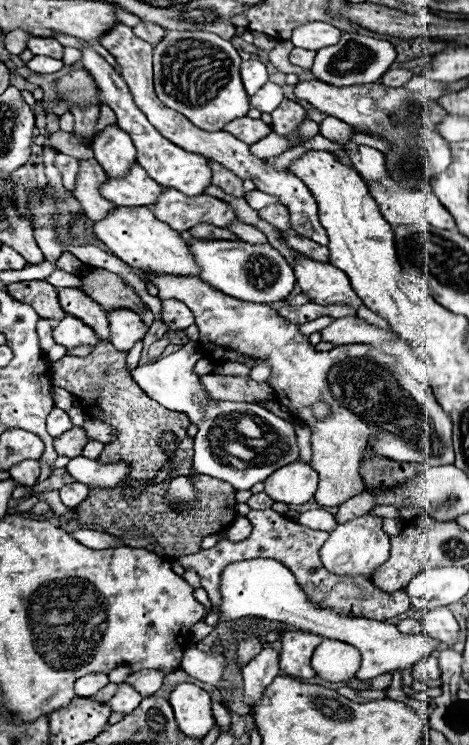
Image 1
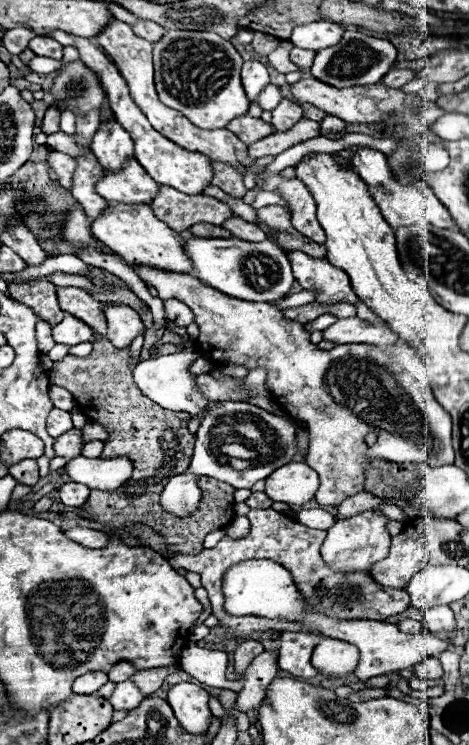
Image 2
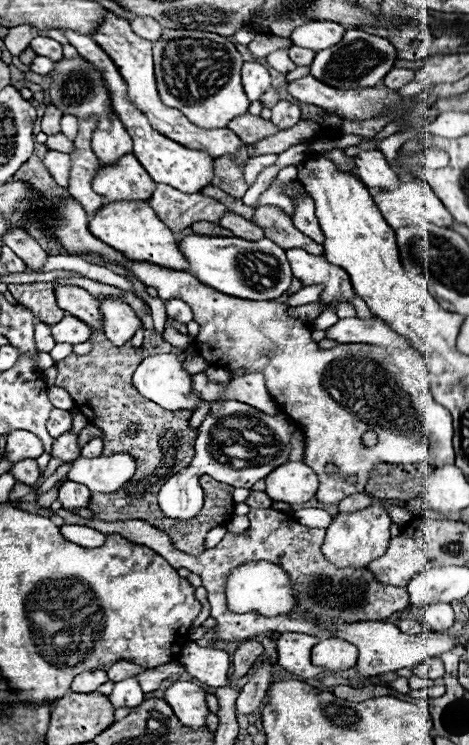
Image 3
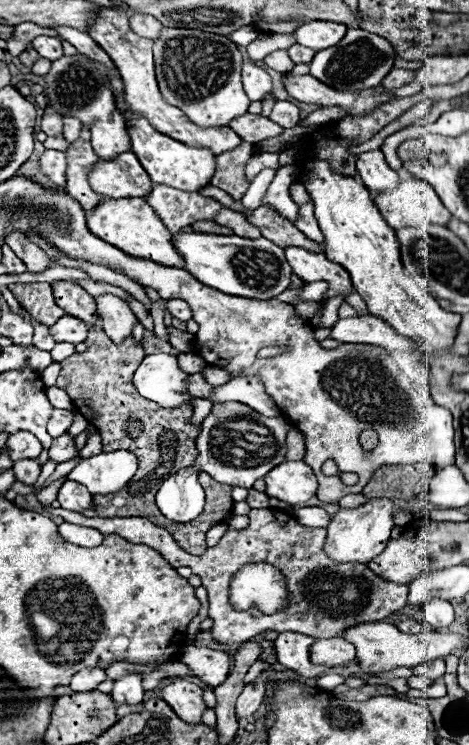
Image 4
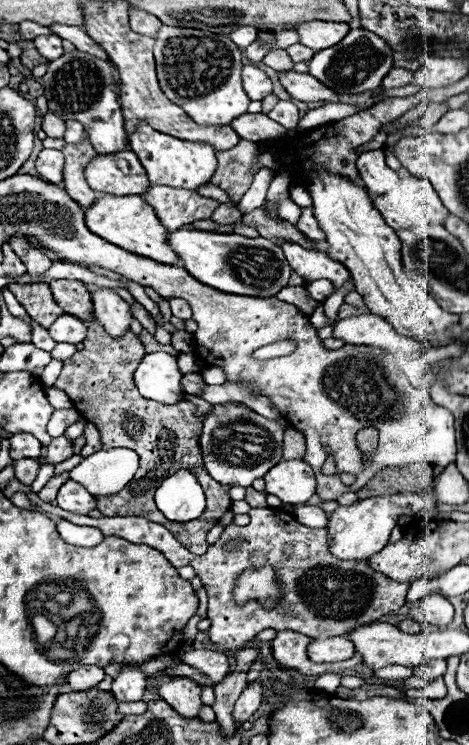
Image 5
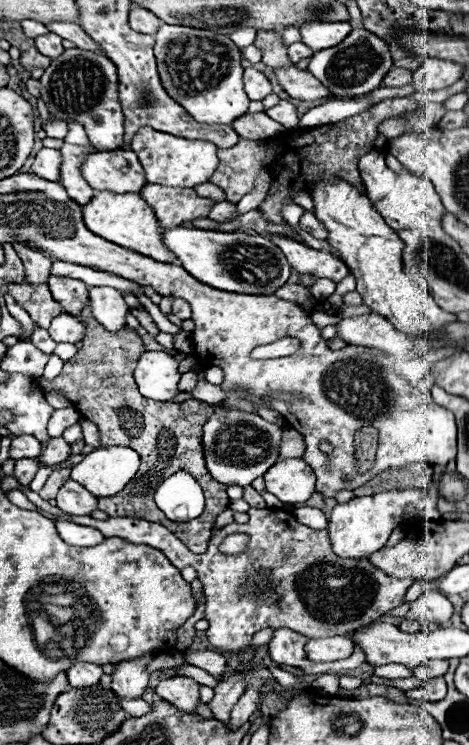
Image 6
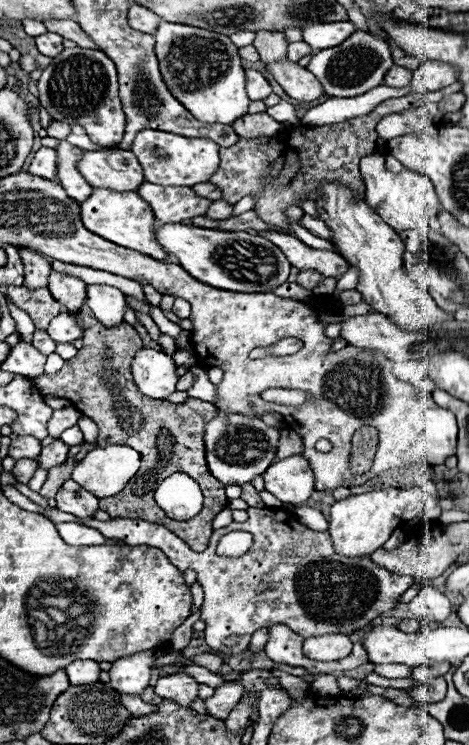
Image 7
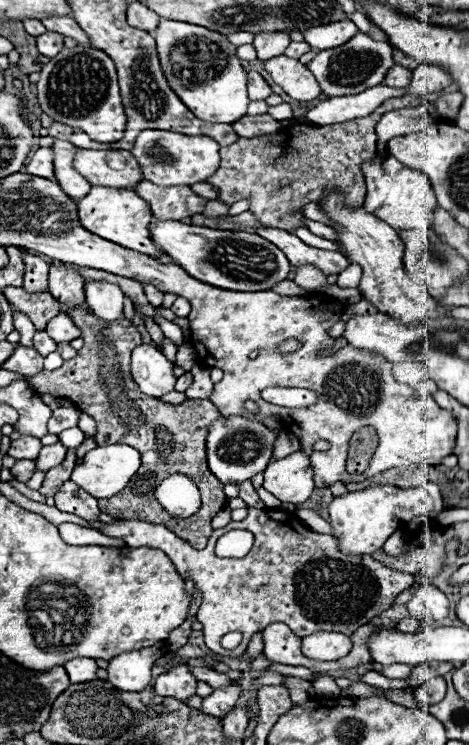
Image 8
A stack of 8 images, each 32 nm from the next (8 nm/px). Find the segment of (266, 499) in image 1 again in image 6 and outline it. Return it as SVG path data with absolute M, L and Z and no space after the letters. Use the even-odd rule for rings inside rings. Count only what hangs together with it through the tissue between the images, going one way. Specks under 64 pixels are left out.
M244 486L244 496L242 496L252 508L266 508L264 498L260 496L260 492L256 492L252 486Z

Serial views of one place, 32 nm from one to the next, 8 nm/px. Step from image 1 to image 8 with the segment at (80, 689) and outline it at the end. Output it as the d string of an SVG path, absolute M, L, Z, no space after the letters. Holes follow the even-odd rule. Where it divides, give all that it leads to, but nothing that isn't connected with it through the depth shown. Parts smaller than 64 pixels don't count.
M72 658L64 664L68 676L72 682L82 682L82 680L94 680L96 678L96 662L92 658Z

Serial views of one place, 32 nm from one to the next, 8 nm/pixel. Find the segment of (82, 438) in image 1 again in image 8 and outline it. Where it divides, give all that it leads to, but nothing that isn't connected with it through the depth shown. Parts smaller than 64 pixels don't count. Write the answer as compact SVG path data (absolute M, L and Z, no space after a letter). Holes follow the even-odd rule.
M58 442L54 446L44 446L42 452L40 452L40 456L36 458L36 470L48 472L50 468L62 464L64 456L66 456L66 448L62 448Z

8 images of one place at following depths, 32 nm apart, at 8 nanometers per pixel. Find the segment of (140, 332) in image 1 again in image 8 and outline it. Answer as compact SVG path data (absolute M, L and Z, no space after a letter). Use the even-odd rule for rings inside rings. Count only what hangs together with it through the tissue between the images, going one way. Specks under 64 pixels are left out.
M86 282L86 304L92 308L92 312L106 320L118 320L118 314L122 314L122 302L124 292L110 282Z

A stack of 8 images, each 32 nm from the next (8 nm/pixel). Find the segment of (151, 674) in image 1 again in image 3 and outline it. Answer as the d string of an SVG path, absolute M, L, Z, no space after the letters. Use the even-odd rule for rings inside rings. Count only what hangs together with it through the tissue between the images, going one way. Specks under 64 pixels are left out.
M170 662L166 666L158 666L154 670L146 670L146 672L138 674L138 680L140 680L140 686L144 692L154 692L154 690L158 690L160 682L166 680L168 676L184 674L184 672L186 672L186 668L180 662Z

